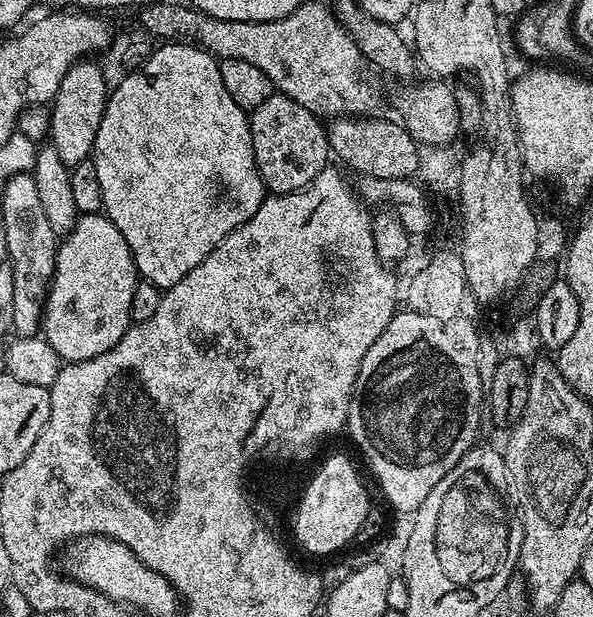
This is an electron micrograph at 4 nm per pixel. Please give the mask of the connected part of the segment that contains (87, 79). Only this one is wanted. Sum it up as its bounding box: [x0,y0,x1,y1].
[49,61,109,166]

